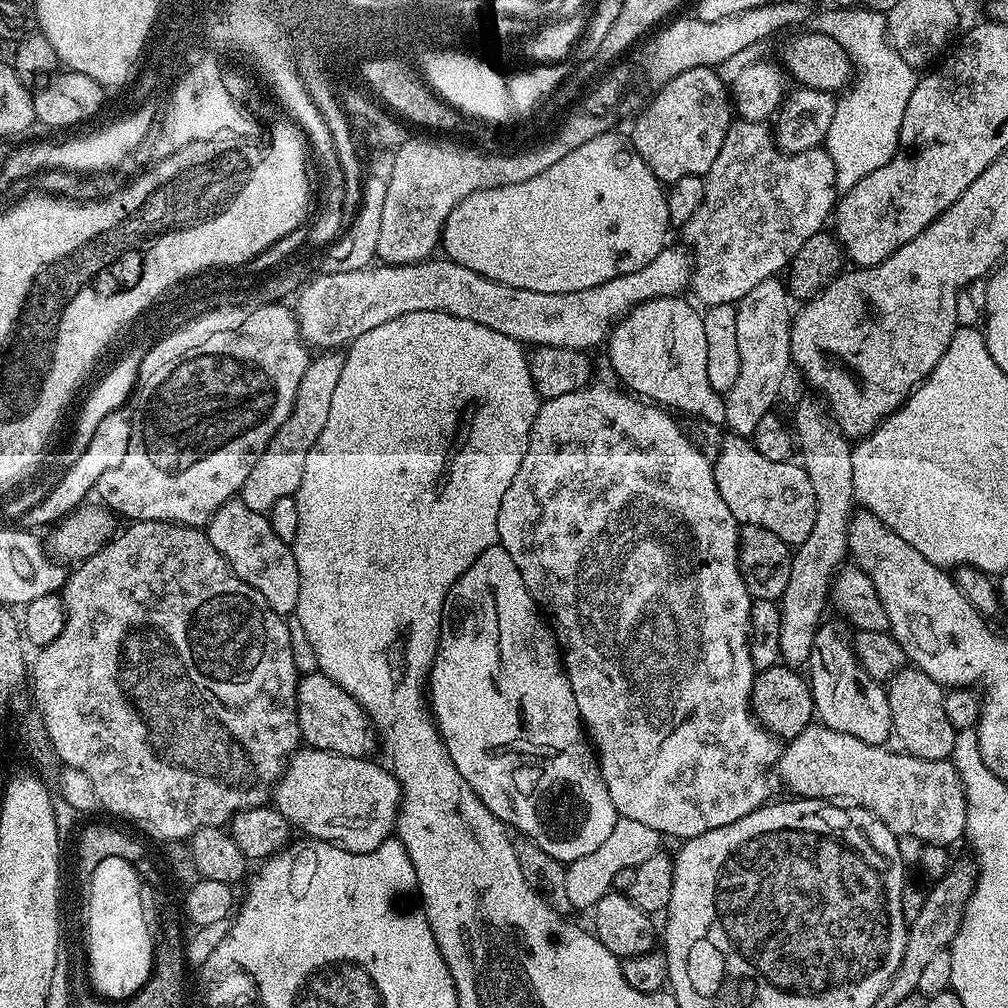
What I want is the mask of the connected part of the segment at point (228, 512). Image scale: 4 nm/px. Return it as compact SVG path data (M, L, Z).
M233 498L225 502L217 512L212 514L206 531L214 550L226 558L226 562L274 610L285 618L291 617L298 606L300 590L300 575L298 574L298 562L292 553L291 544L282 542L278 534L274 534L274 526L270 526L267 515L258 510L250 510L246 502L239 498Z

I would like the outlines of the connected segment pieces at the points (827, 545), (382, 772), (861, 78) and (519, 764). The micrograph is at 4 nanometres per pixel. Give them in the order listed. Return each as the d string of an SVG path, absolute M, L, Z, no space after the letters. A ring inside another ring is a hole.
M819 399L804 400L796 408L794 440L802 467L814 486L816 517L814 530L792 553L790 582L778 601L781 614L780 660L787 667L797 670L807 665L816 631L824 616L824 604L829 603L832 581L842 565L849 559L848 524L854 515L854 462L853 445L841 432L827 407ZM804 459L804 460L803 460ZM824 616L824 617L823 617Z
M307 746L301 747L299 750L292 753L288 767L284 769L284 775L276 781L274 785L274 806L281 812L282 815L292 825L293 829L300 828L305 837L313 840L321 840L327 844L333 844L339 848L344 848L348 852L369 852L378 846L382 846L382 842L389 839L393 835L396 827L396 816L400 812L400 801L402 799L400 794L400 784L397 782L395 776L383 763L375 764L375 759L365 758L362 756L343 756L342 754L334 754L326 750L318 750L317 748L309 748Z
M867 6L836 8L821 17L811 19L815 32L834 38L852 59L855 76L850 87L837 99L830 134L823 147L830 154L836 171L836 187L841 193L850 191L866 174L886 166L900 147L900 127L906 114L906 102L914 94L918 79L917 69L910 67L899 56L888 37L888 17Z
M497 546L478 554L478 558L468 567L466 574L462 574L458 582L454 582L444 603L444 621L439 634L440 645L436 651L436 660L432 664L432 673L428 676L426 699L432 709L432 716L436 719L436 729L444 739L446 750L450 758L454 758L454 766L458 766L458 774L462 774L462 778L470 782L474 794L482 798L486 807L505 826L511 825L513 829L516 827L521 837L534 841L539 848L546 850L546 854L562 862L571 862L578 858L586 858L586 854L598 850L598 846L606 842L610 830L614 830L618 819L616 807L614 802L610 802L610 790L606 790L606 782L600 773L597 753L586 739L586 729L580 718L572 683L564 670L562 649L535 598L529 594L526 582L522 582L522 574L518 566L514 566L514 558L510 558L510 554L506 554L504 548Z

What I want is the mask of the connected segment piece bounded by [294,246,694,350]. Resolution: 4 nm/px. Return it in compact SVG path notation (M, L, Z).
M672 247L663 248L654 259L646 262L646 266L642 266L636 272L610 278L610 282L602 282L586 290L574 290L562 294L542 294L538 290L522 290L518 286L506 286L502 282L494 282L447 258L439 258L440 260L429 258L419 260L417 264L380 262L362 270L313 275L299 289L300 297L297 298L296 304L294 303L294 311L301 338L313 349L320 348L316 350L343 349L362 334L366 334L366 330L374 330L374 326L382 326L382 322L390 322L394 318L402 318L402 314L414 314L418 310L445 312L454 314L454 318L466 318L466 322L478 322L478 326L490 326L490 330L498 330L498 334L506 334L525 346L593 350L592 348L598 347L599 344L601 347L618 321L623 320L630 310L634 310L642 302L663 296L680 296L683 288L689 287L694 267L693 257L687 247Z

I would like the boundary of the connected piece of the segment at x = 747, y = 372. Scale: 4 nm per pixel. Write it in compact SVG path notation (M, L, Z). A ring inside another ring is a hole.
M774 276L754 286L737 304L737 343L741 367L737 381L724 396L725 425L730 426L729 431L735 435L751 437L759 419L773 411L772 406L784 384L788 368L791 369L790 306L792 302L787 285Z

